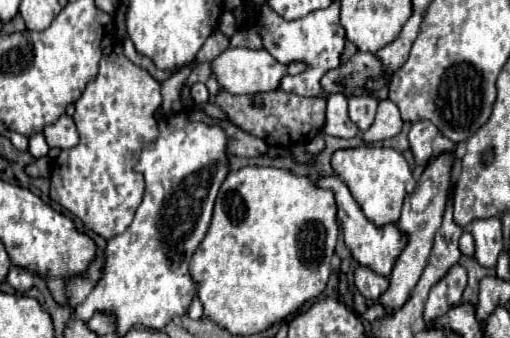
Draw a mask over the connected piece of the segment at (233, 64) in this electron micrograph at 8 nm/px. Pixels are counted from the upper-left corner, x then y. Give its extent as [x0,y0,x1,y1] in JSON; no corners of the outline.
[212,47,306,95]

